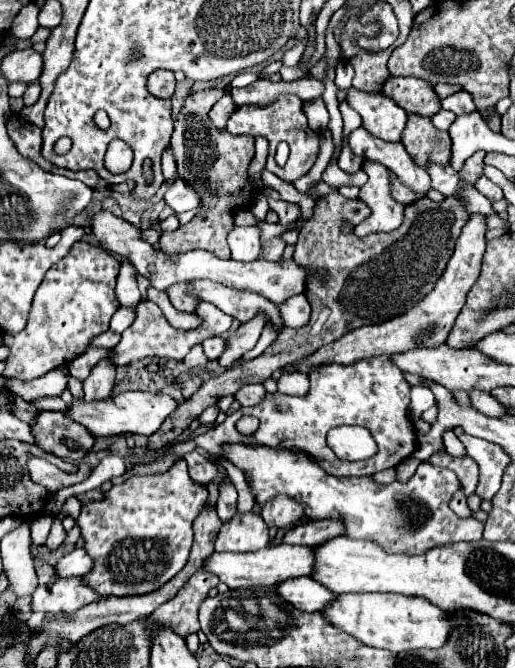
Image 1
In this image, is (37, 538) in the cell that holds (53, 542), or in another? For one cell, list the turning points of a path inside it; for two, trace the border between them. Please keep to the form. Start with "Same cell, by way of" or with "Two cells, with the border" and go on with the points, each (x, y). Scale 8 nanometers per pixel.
Two cells, with the border (44, 546), (47, 537), (49, 536), (49, 531), (51, 530), (51, 525), (54, 517)

